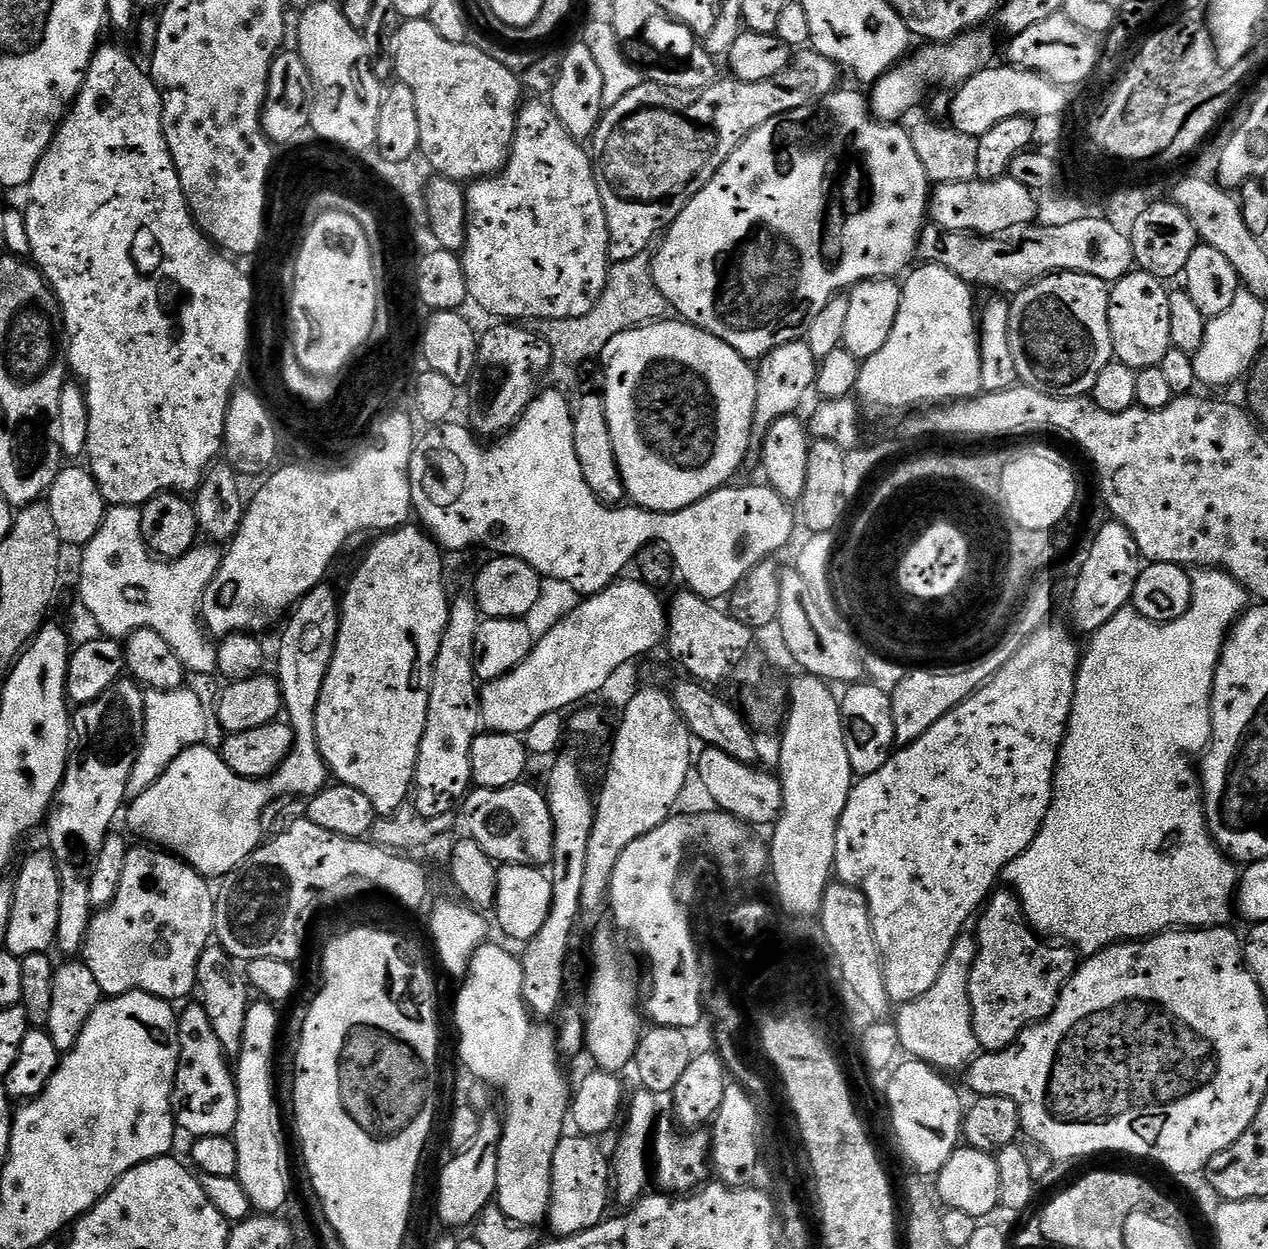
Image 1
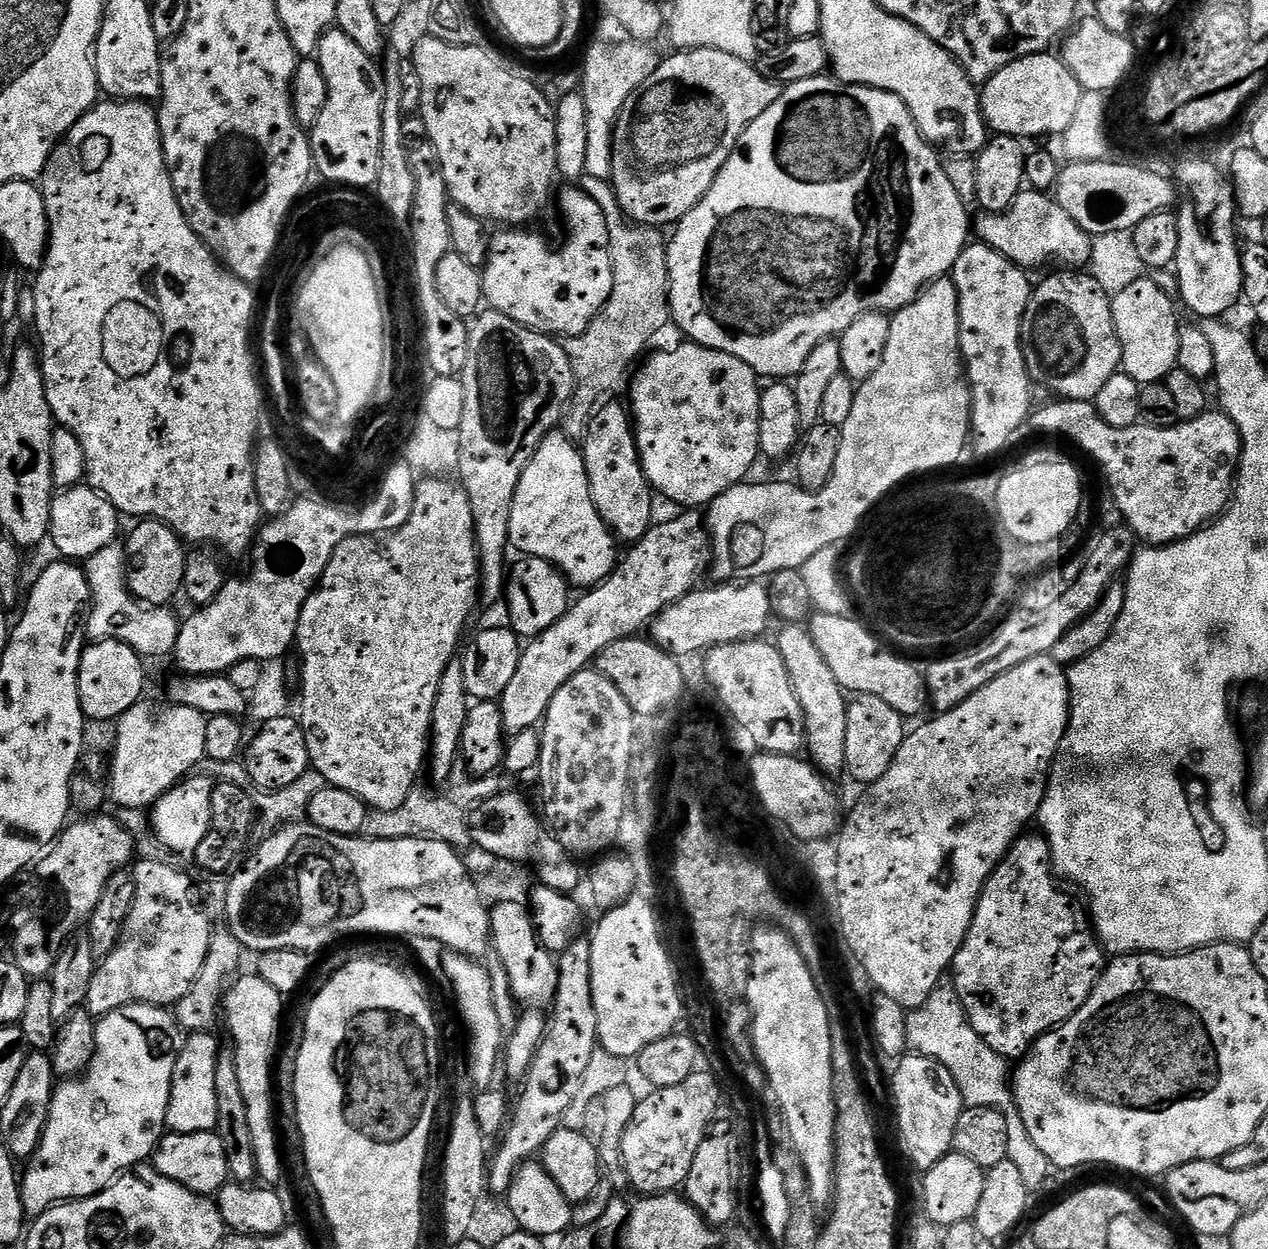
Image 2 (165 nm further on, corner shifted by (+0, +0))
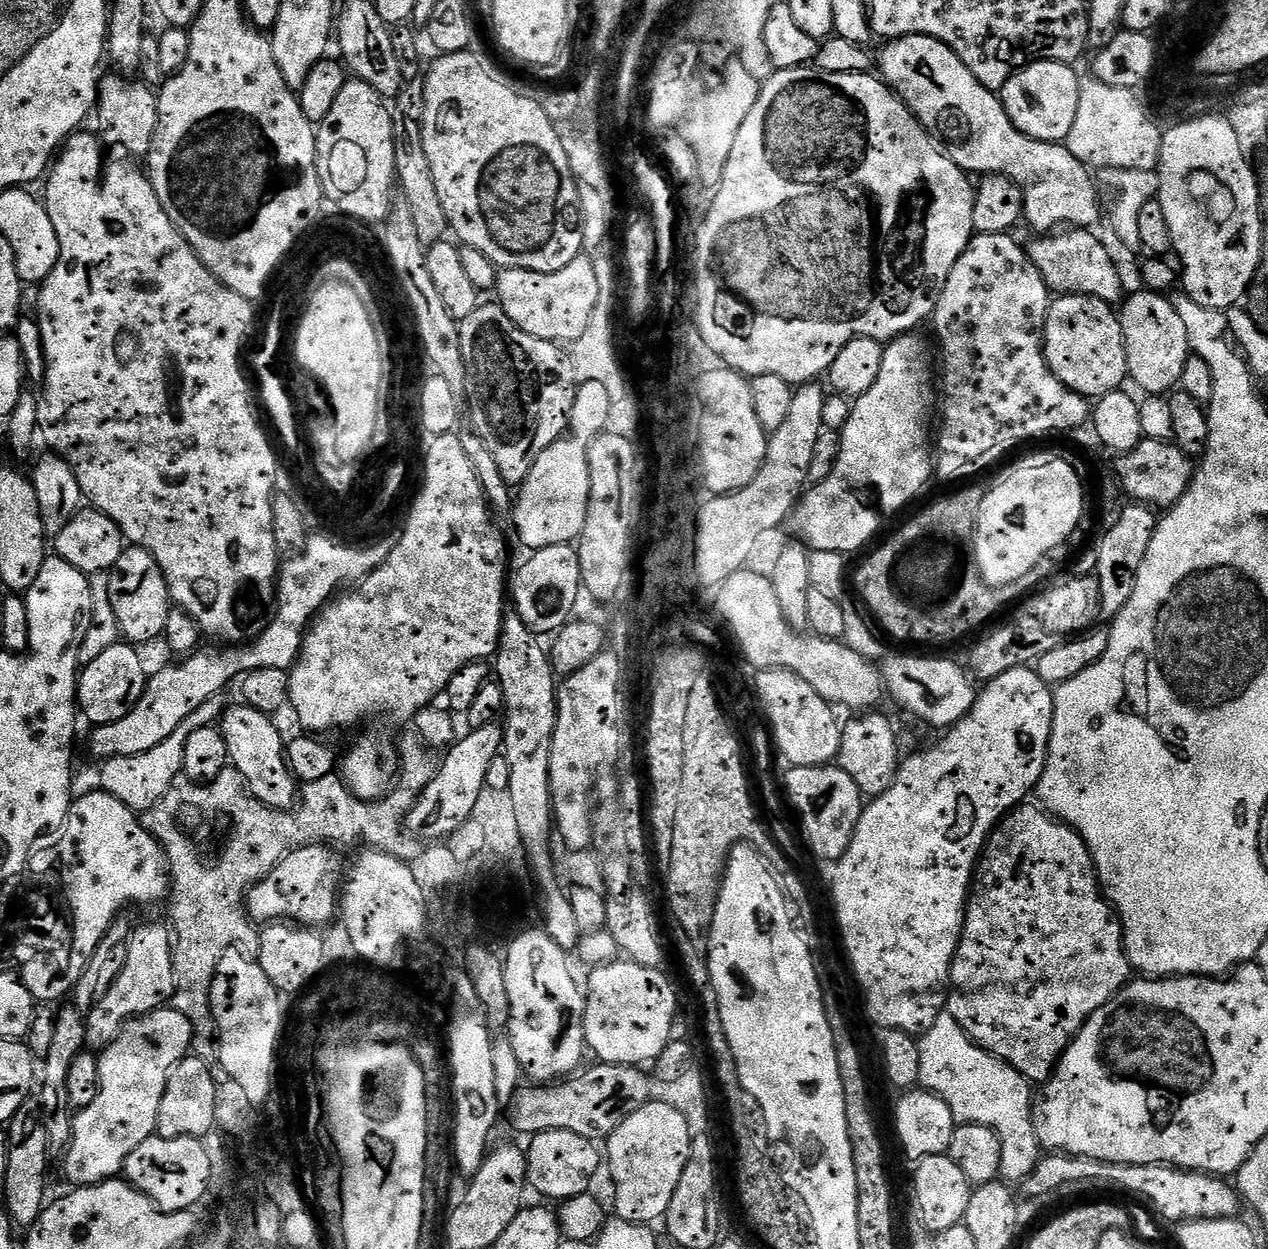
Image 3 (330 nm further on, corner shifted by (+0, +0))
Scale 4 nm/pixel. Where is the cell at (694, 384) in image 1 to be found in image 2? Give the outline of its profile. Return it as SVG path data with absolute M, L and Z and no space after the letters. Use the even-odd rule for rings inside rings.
M691 342L683 343L684 344L678 345L677 348L670 349L669 352L656 352L652 357L649 355L647 359L639 365L638 371L635 373L634 379L630 384L630 397L632 396L630 412L634 417L636 445L640 451L640 461L644 467L644 473L646 474L649 484L652 485L653 489L655 489L659 495L661 492L666 499L673 500L676 504L684 504L680 506L683 506L685 509L696 510L701 506L711 504L714 498L718 498L728 488L732 488L735 484L741 483L741 481L747 477L744 475L751 470L752 463L755 462L756 456L759 457L761 455L760 394L762 384L756 373L752 371L752 368L746 366L746 362L742 362L738 358L734 358L725 352L704 348L701 344L693 344Z

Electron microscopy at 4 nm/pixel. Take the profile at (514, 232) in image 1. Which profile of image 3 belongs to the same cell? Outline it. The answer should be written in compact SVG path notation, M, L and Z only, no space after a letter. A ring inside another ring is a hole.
M582 254L570 262L570 266L557 272L503 269L497 275L494 296L500 309L519 328L526 330L526 334L534 334L534 338L553 342L571 342L586 334L586 326L590 326L600 291L592 260Z

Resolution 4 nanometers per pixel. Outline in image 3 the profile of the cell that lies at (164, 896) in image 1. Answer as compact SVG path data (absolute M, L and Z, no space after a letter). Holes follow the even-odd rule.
M167 923L144 924L141 928L139 925L133 931L130 955L126 958L126 966L122 966L122 974L114 978L114 986L110 986L106 998L86 1013L84 1043L93 1053L100 1054L109 1048L129 1020L163 1009L171 1001L176 992L173 951L174 936Z

